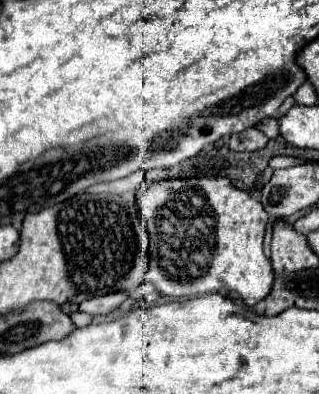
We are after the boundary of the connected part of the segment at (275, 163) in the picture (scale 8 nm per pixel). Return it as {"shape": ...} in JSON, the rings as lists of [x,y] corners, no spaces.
{"shape":[[[279,155],[279,157],[273,157],[269,161],[269,167],[271,169],[283,169],[283,167],[291,167],[291,165],[299,165],[301,159],[297,157],[285,157],[285,155]]]}

